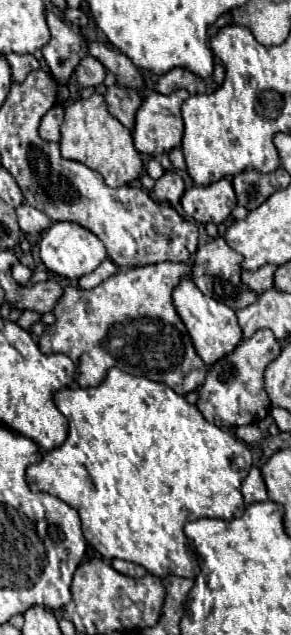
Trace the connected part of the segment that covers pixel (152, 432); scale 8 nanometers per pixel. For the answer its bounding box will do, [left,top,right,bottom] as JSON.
[26,367,252,579]

